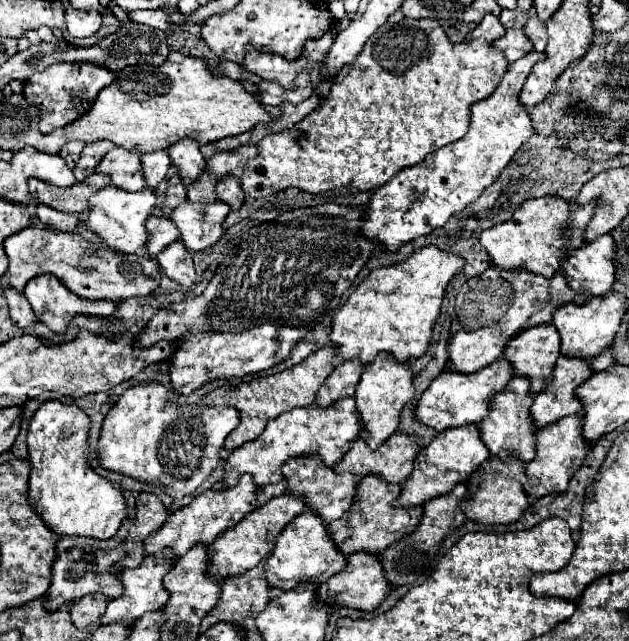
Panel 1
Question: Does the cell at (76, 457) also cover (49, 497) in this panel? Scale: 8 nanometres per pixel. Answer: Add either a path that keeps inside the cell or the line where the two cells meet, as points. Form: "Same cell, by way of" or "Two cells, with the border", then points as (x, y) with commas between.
Same cell, by way of (51, 482)

